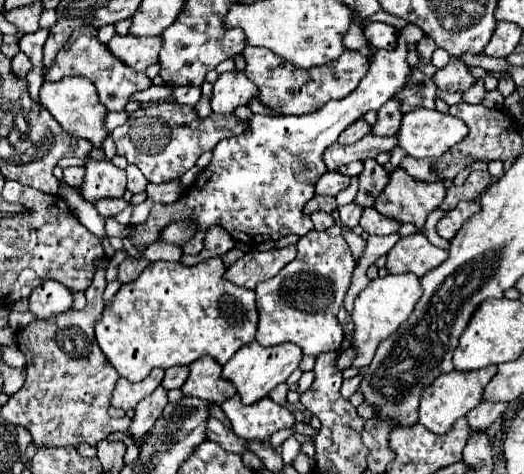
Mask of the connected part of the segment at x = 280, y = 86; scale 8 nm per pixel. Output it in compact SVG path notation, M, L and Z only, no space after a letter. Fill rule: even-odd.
M247 47L243 57L247 61L245 75L259 87L259 101L281 111L281 115L313 113L331 99L343 99L347 93L357 89L369 71L369 61L357 51L345 51L343 57L331 61L331 65L321 65L315 69L301 69L263 47Z

